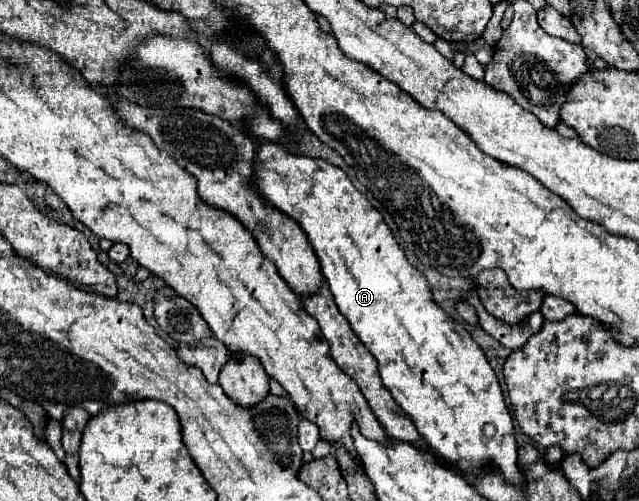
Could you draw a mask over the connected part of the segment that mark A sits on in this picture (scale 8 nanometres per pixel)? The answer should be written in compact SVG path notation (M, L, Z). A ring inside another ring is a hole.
M263 143L253 157L253 175L249 187L253 187L259 197L263 197L265 205L279 209L297 221L299 227L307 233L309 243L319 257L321 271L329 283L329 291L335 297L339 313L349 321L353 333L377 359L383 383L397 399L401 409L413 419L417 431L429 443L429 447L465 471L481 473L481 469L487 465L497 465L505 481L513 481L513 485L525 485L525 477L517 469L517 441L513 419L505 407L501 387L489 361L485 359L481 347L471 339L471 335L433 301L425 275L407 261L381 213L365 199L365 195L353 187L349 177L339 167L329 165L323 159L293 155L277 143ZM485 423L493 423L497 429L491 439L487 439L481 431Z

